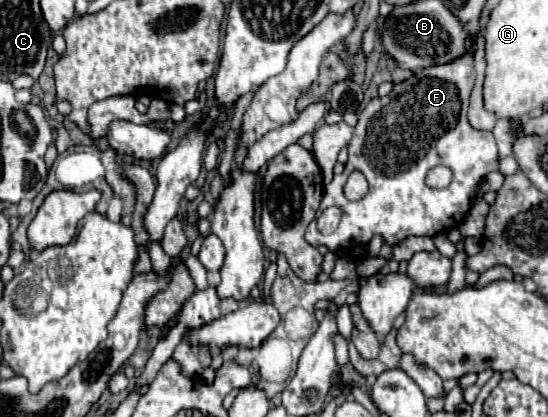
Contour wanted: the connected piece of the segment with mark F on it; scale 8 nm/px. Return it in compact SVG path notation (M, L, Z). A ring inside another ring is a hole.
M467 36L467 54L463 58L455 58L455 62L439 64L439 66L429 66L419 72L415 72L409 80L403 80L401 84L395 84L393 90L383 96L383 98L373 98L365 110L359 114L359 122L353 130L353 138L349 142L349 160L345 164L345 170L325 186L325 194L321 200L319 212L323 212L329 206L337 206L343 216L339 222L339 228L333 234L323 236L317 230L317 222L313 220L307 226L305 240L311 246L327 246L331 252L345 252L349 260L359 262L367 256L367 246L375 234L383 238L385 244L395 246L401 240L409 236L437 236L443 234L451 228L457 228L465 214L471 208L473 198L477 196L477 186L479 182L493 170L497 170L497 144L491 132L485 130L475 130L471 128L467 120L467 110L469 110L469 94L475 84L475 68L473 68L473 52L475 52L475 36ZM433 166L447 166L453 172L453 180L447 188L435 190L425 184L425 174ZM359 170L367 176L369 182L369 192L365 198L351 202L343 194L343 186L347 176Z

